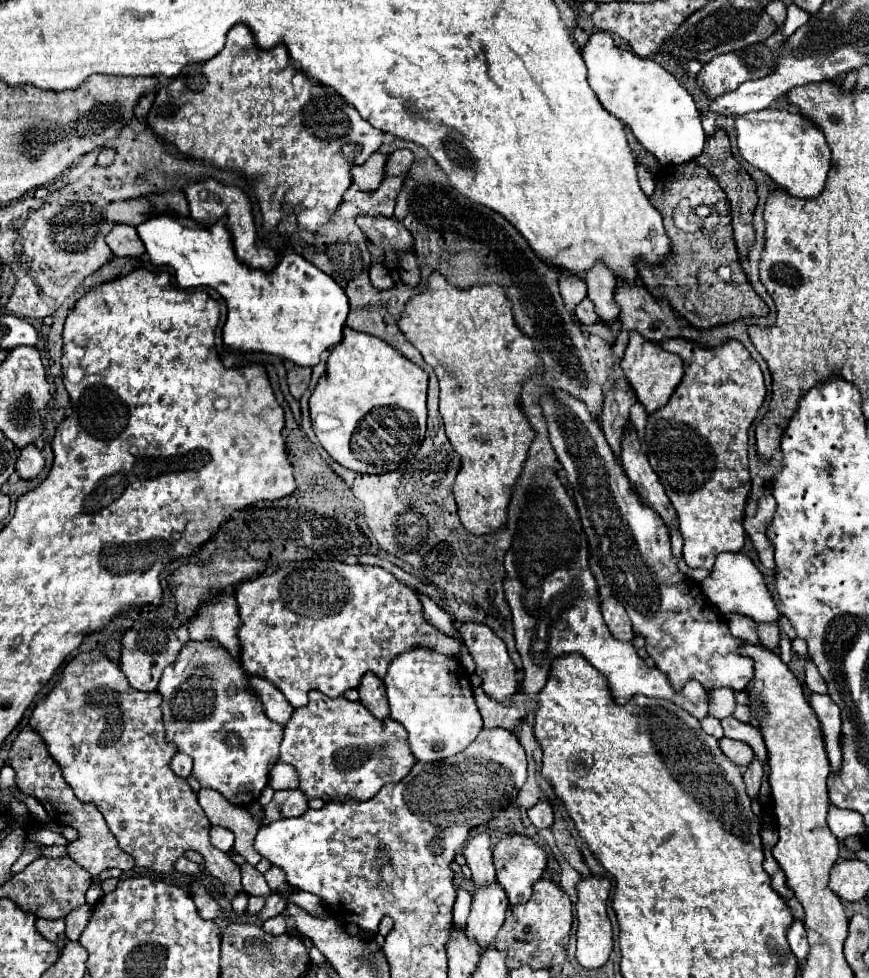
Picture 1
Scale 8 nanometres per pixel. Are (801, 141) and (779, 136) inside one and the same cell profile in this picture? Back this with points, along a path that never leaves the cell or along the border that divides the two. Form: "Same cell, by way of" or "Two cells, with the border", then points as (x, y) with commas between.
Same cell, by way of (790, 142)

